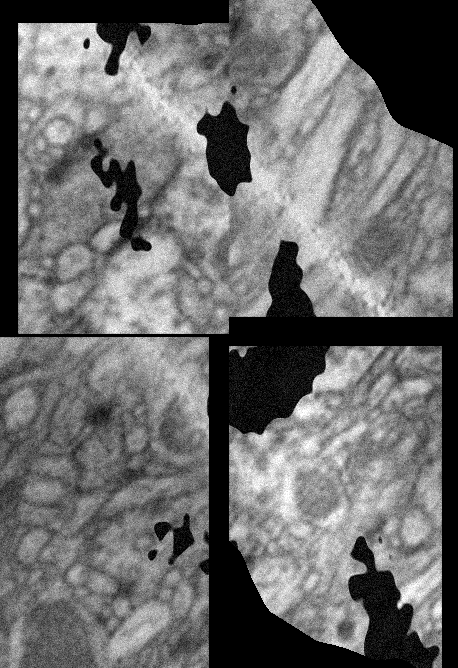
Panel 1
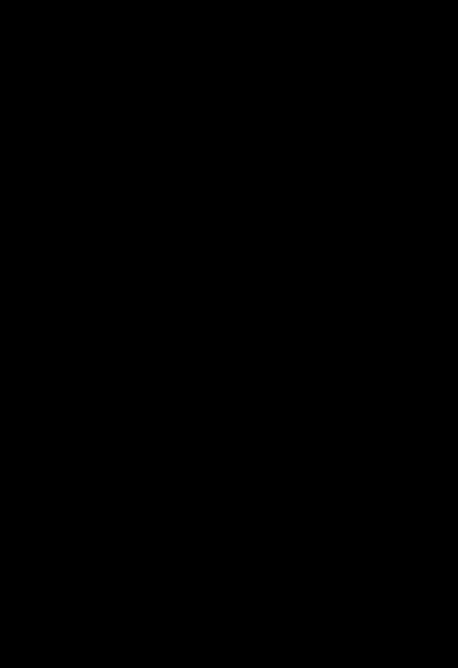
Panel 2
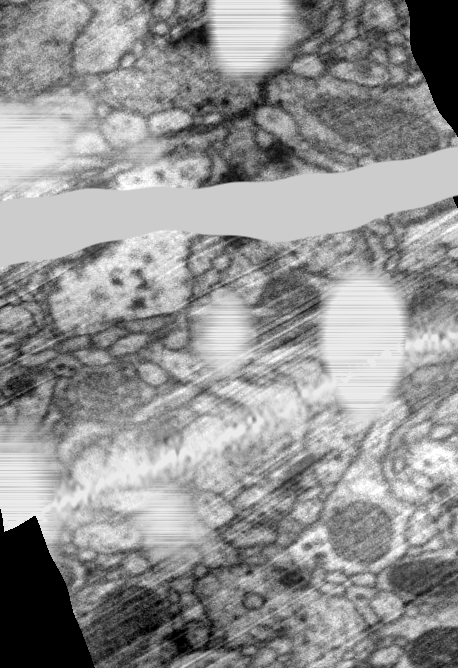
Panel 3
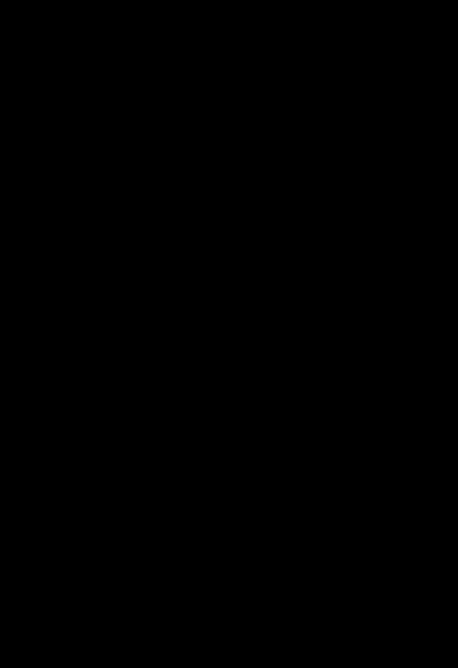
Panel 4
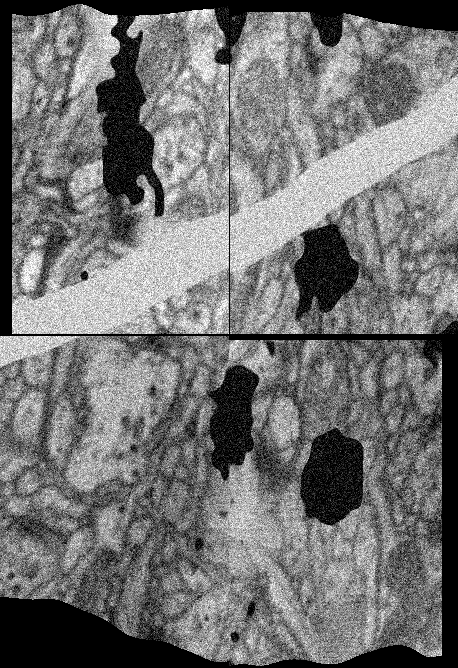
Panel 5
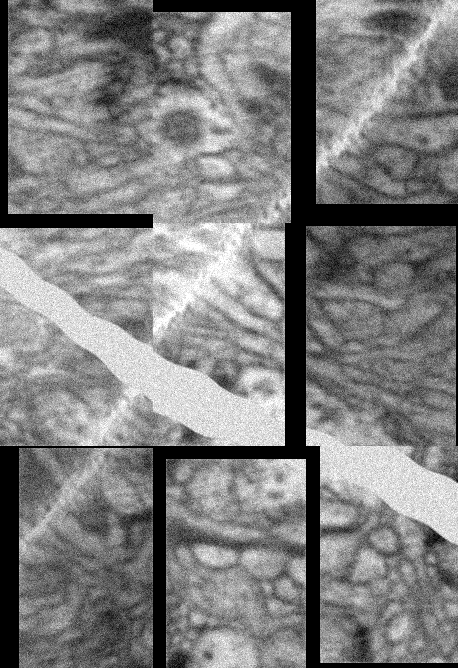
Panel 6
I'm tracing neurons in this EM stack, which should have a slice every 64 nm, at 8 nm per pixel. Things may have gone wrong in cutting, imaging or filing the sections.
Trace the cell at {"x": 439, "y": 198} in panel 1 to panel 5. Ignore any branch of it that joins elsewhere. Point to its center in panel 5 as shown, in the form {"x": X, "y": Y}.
{"x": 389, "y": 214}

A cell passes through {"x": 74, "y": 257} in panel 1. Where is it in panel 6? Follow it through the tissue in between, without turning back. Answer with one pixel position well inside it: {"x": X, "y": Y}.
{"x": 273, "y": 562}

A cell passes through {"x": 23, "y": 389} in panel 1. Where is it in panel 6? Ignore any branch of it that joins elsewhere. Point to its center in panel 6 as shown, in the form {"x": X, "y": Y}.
{"x": 280, "y": 245}

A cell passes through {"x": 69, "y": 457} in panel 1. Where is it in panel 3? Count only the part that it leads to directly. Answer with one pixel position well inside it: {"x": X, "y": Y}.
{"x": 215, "y": 472}

